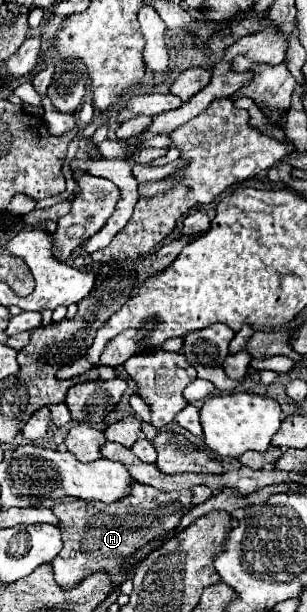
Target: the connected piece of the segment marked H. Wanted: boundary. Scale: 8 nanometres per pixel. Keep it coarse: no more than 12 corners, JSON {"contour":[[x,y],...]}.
{"contour":[[133,482],[113,504],[67,500],[55,580],[73,588],[177,528],[191,490]]}

